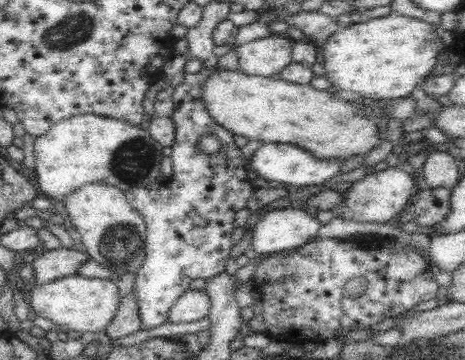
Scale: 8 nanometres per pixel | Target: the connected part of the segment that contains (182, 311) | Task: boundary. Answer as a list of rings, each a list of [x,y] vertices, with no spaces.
[[[187,289],[170,307],[167,321],[188,323],[206,317],[210,309],[210,298],[205,290]]]

